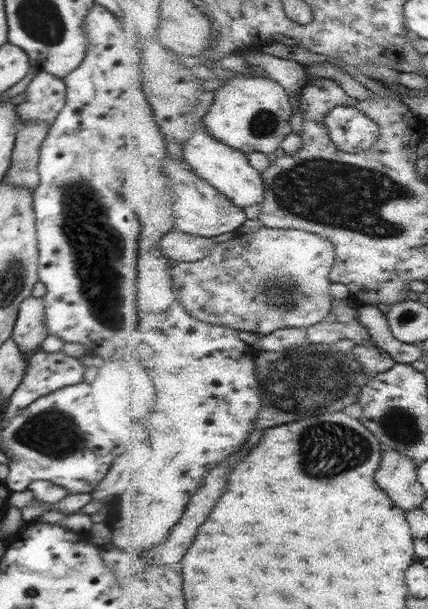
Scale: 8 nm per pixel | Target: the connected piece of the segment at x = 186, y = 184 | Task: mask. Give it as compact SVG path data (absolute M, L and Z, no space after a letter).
M168 152L168 175L172 177L174 187L174 213L176 213L176 227L184 232L205 237L220 236L228 232L236 231L248 220L247 209L236 204L231 197L226 196L214 184L204 180L200 174L195 172L183 158L179 162Z

